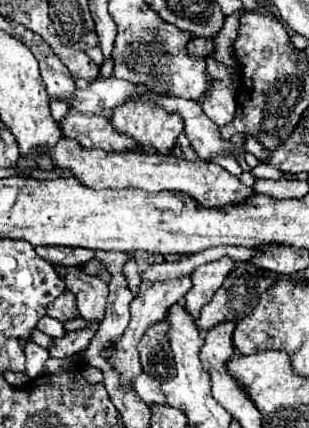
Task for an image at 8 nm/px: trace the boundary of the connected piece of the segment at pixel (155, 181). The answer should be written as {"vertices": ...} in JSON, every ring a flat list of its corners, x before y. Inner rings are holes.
{"vertices":[[61,138,49,154,53,156,55,164,61,168,71,168,73,176,91,188,139,188,145,192,183,192,193,196,195,202,205,204,207,208,219,208,227,204,241,204,249,200,255,190,243,186,243,182,223,170,217,164,205,160,179,160,173,156,159,156,159,154,141,154,141,152,107,152,101,148,81,148,75,140]]}

